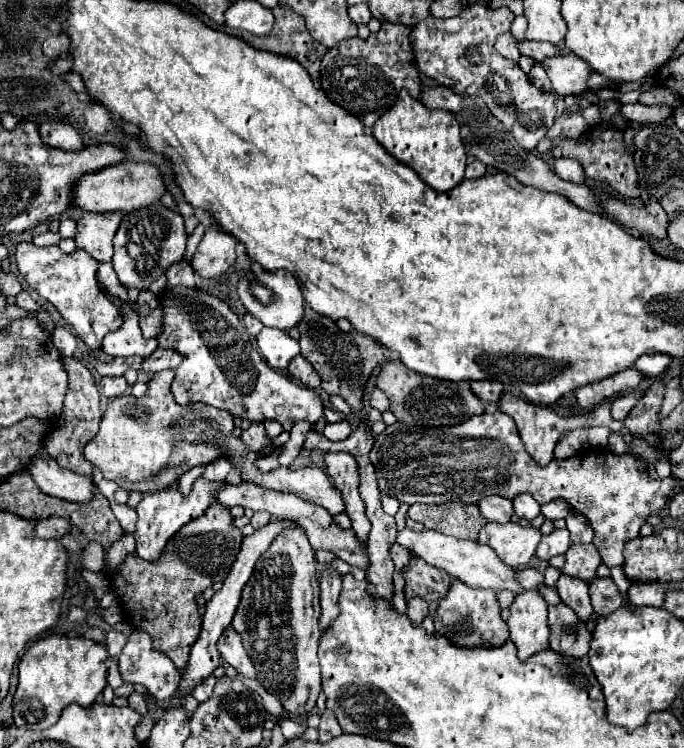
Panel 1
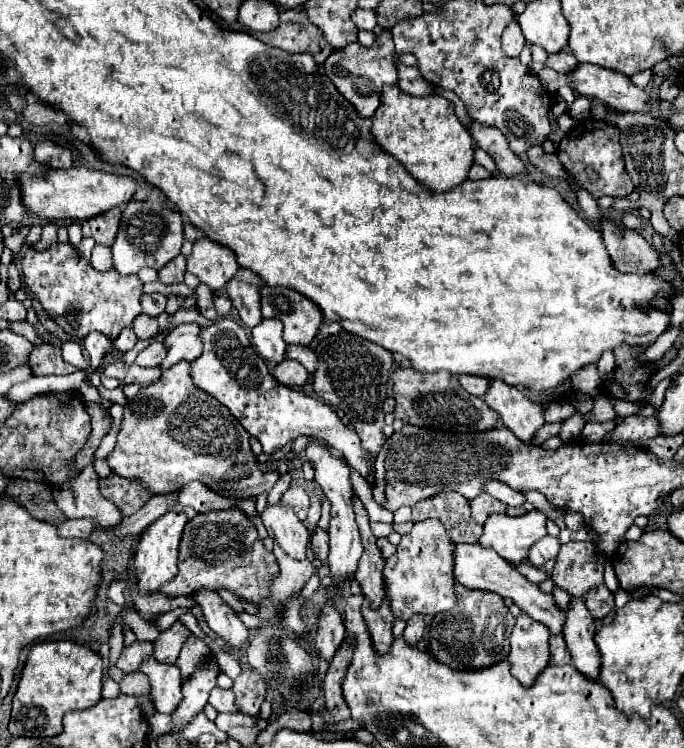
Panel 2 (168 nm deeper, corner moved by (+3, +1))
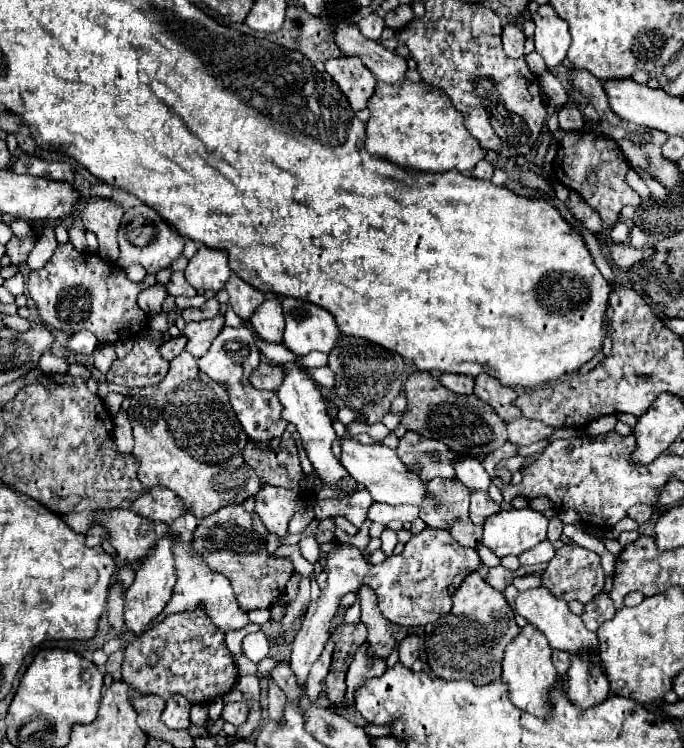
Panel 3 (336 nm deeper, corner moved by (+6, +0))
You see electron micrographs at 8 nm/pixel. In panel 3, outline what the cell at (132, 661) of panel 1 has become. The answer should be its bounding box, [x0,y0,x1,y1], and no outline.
[161,696,191,730]

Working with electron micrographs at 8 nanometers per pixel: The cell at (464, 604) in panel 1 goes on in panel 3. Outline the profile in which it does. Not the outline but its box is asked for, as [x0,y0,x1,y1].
[425,572,519,686]

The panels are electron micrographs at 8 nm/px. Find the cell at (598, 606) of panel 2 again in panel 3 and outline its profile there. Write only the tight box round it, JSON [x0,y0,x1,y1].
[581,592,615,632]

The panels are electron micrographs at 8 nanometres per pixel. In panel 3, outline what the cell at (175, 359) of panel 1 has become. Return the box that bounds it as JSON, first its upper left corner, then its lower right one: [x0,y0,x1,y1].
[183,314,225,358]

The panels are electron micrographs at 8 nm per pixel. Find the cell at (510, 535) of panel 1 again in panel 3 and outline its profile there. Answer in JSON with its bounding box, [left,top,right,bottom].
[483,508,549,558]

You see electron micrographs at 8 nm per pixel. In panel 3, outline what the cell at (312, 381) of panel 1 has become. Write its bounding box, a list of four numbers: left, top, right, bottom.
[249,362,283,390]

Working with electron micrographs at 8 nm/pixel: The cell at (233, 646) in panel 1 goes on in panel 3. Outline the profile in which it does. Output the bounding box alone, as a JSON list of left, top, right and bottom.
[161,530,251,632]

